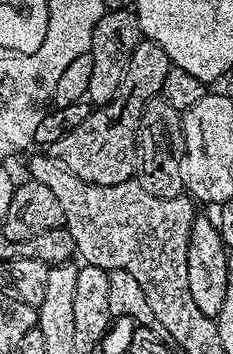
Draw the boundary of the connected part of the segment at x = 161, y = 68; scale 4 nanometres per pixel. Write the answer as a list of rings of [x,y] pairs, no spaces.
[[[141,41],[135,52],[131,52],[131,60],[125,64],[117,97],[106,106],[90,109],[87,120],[83,120],[79,128],[71,128],[67,136],[55,140],[51,147],[52,157],[90,186],[110,186],[130,181],[135,174],[135,155],[139,150],[141,114],[146,102],[160,95],[170,65],[167,52],[163,52],[159,44]]]

